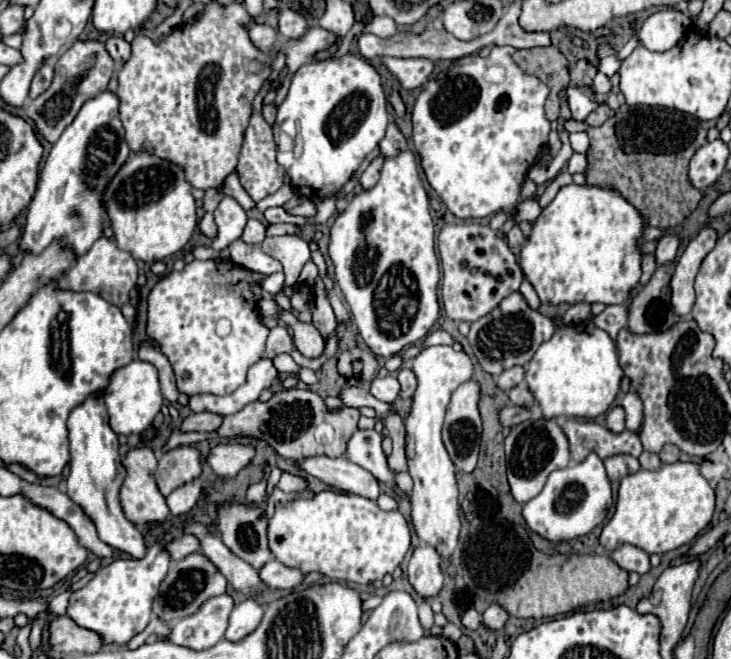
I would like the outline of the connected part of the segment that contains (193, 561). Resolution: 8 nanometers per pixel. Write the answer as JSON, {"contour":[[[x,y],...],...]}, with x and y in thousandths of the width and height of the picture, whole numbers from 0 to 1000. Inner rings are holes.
{"contour":[[[264,838],[250,850],[242,850],[234,856],[226,880],[220,883],[218,901],[209,914],[209,932],[218,935],[226,944],[242,944],[253,935],[261,935],[264,929],[269,929],[269,923],[275,923],[275,917],[291,904],[300,904],[308,898],[311,880],[308,874],[300,868],[300,862],[275,838]]]}

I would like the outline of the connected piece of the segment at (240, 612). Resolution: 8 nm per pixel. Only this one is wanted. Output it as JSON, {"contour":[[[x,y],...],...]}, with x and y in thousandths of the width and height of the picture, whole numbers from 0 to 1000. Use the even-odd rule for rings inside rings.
{"contour":[[[343,907],[324,917],[313,935],[308,971],[324,974],[324,971],[332,971],[335,965],[341,965],[354,950],[360,929],[363,929],[360,920]]]}

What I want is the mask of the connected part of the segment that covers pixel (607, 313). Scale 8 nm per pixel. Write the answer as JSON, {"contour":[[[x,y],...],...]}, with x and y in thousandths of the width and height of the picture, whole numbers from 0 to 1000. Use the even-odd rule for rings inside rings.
{"contour":[[[858,461],[830,464],[822,476],[808,476],[808,486],[817,498],[828,501],[836,513],[844,513],[844,504],[858,492]]]}

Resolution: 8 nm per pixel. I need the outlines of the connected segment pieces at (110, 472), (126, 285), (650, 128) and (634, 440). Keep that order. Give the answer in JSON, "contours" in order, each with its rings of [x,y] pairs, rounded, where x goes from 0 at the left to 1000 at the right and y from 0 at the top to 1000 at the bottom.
{"contours":[[[[124,598],[111,616],[105,616],[92,637],[94,653],[94,722],[92,722],[92,753],[111,768],[116,783],[130,795],[135,819],[149,825],[152,832],[174,841],[182,850],[193,850],[198,844],[198,813],[196,807],[179,795],[168,771],[163,765],[163,744],[171,728],[171,710],[163,692],[163,671],[160,659],[149,649],[149,631],[141,610],[141,601]]],[[[135,361],[124,379],[105,392],[105,398],[89,413],[89,419],[78,428],[78,437],[97,443],[130,443],[144,452],[149,461],[168,464],[176,458],[176,440],[187,428],[187,398],[176,382],[160,376],[160,370],[149,361]]],[[[882,161],[880,167],[852,164],[819,194],[806,194],[803,203],[808,209],[808,222],[803,228],[806,252],[800,261],[803,267],[800,279],[844,288],[860,310],[866,310],[877,322],[882,346],[891,346],[891,343],[902,349],[921,346],[953,316],[959,303],[959,291],[948,279],[943,279],[940,252],[948,234],[967,215],[967,194],[959,188],[959,182],[926,167],[899,164],[899,161],[896,164]]],[[[784,634],[770,643],[770,653],[778,665],[781,695],[787,701],[800,698],[800,692],[811,683],[817,683],[819,695],[833,695],[841,689],[863,689],[871,695],[880,686],[874,659],[863,653],[841,659],[817,640],[792,640]]]]}

